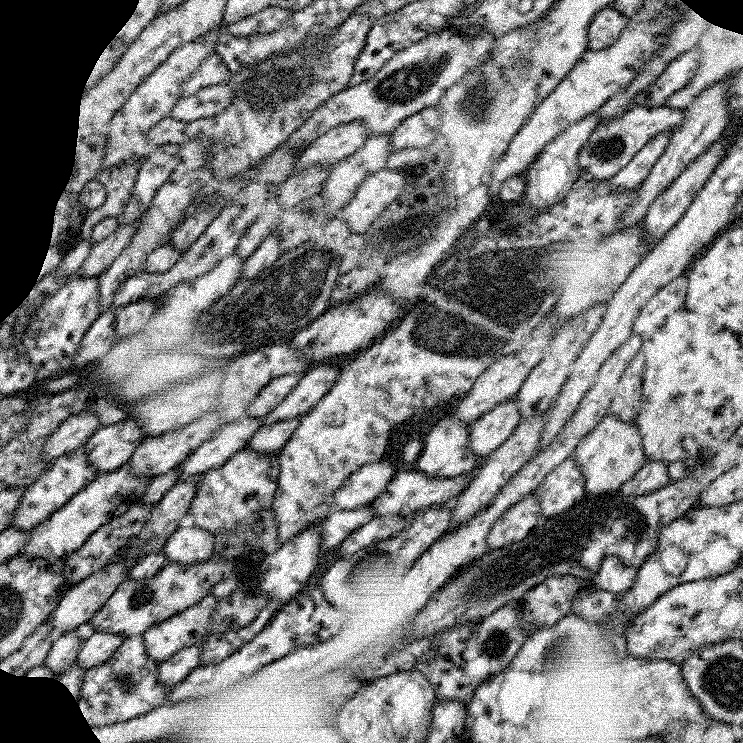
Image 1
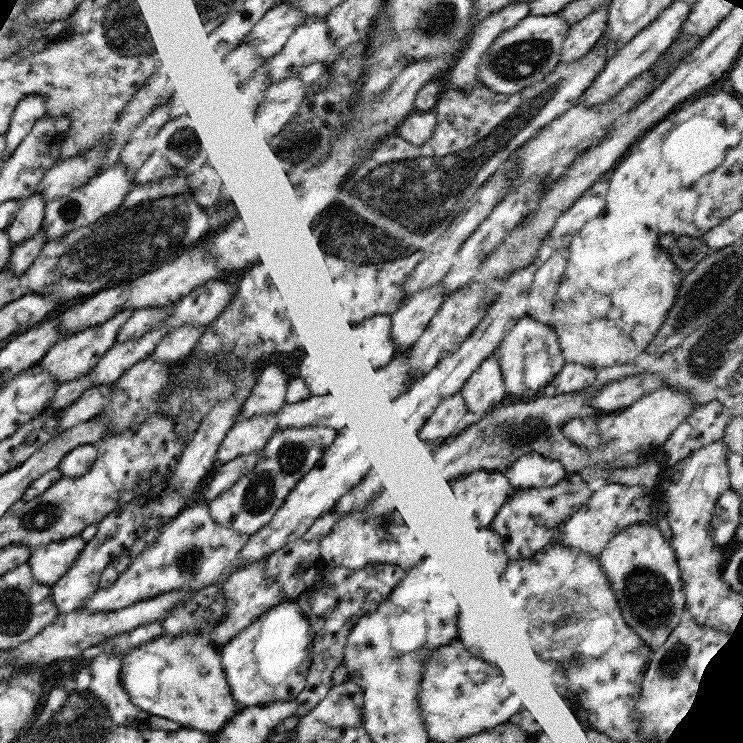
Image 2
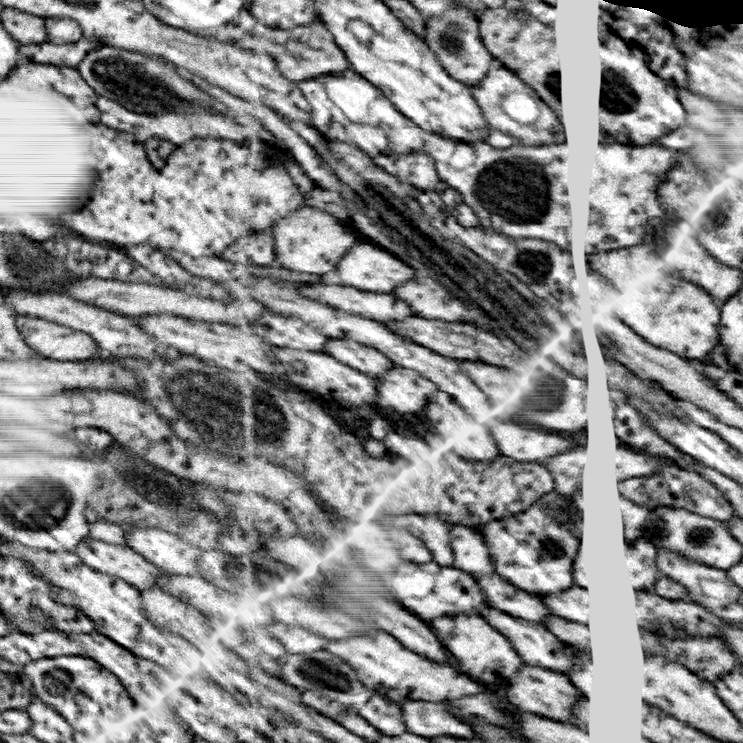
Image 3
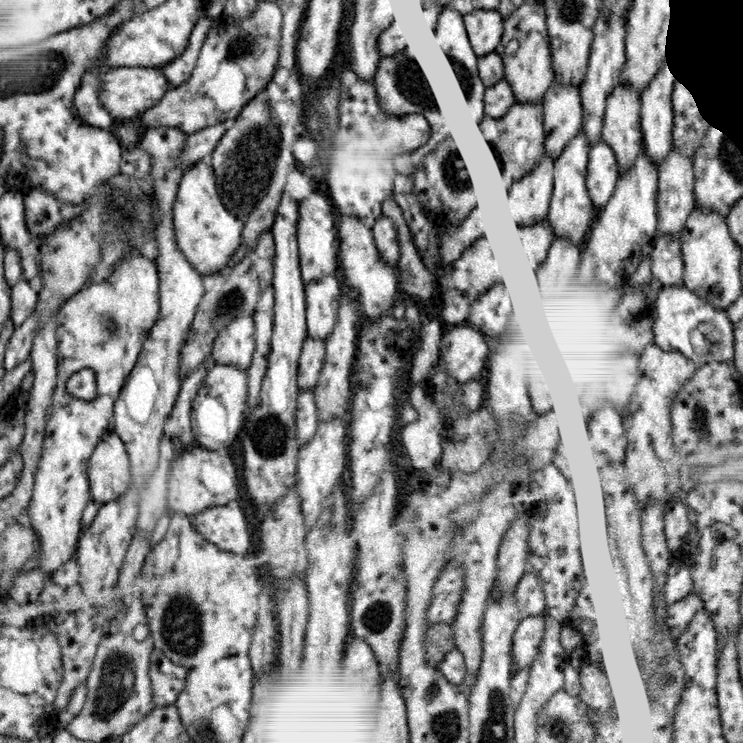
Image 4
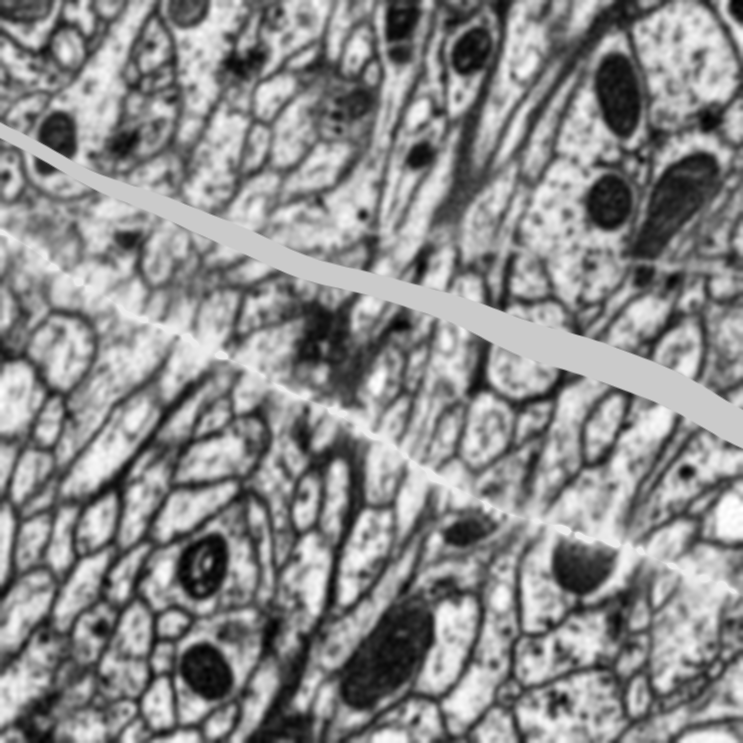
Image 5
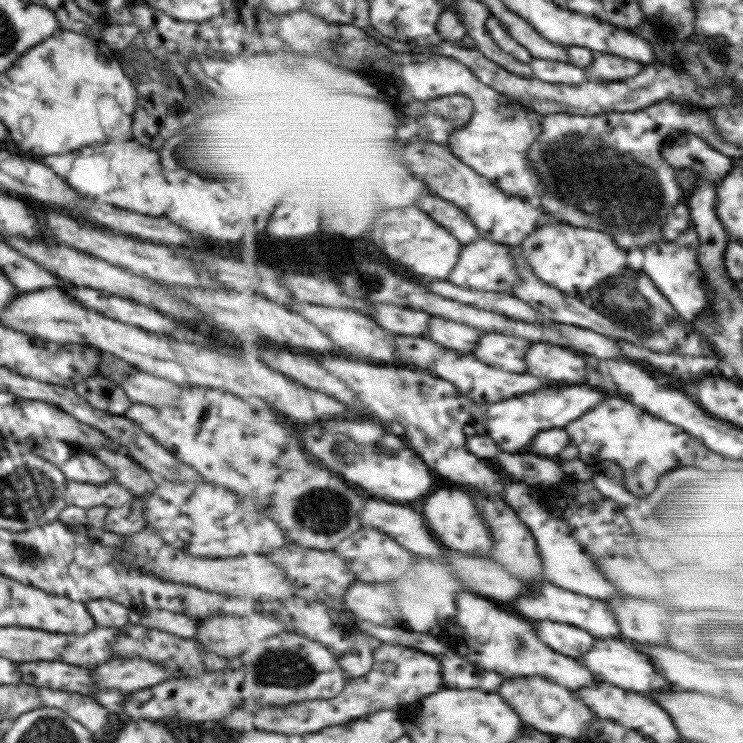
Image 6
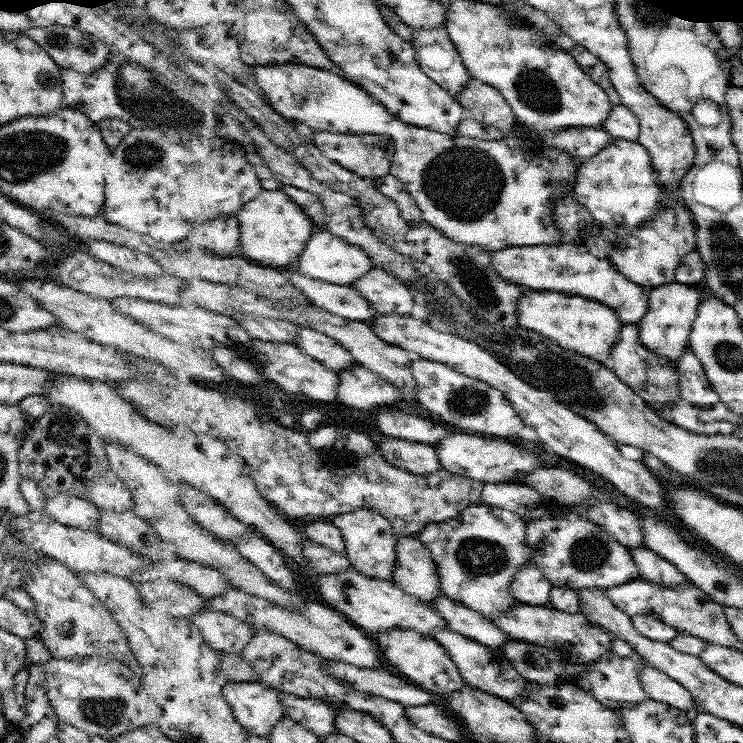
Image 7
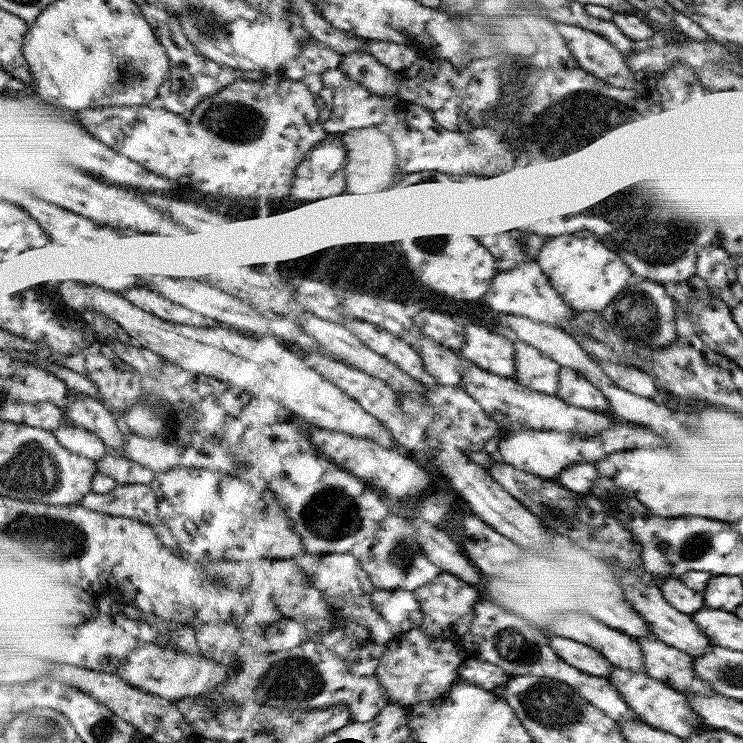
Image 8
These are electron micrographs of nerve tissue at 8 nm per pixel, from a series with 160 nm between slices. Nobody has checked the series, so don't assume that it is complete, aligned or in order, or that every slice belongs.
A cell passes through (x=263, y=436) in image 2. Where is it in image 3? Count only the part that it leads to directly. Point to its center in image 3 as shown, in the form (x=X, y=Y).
(x=530, y=447)

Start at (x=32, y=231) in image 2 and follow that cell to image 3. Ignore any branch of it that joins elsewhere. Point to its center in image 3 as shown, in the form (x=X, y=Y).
(x=423, y=719)

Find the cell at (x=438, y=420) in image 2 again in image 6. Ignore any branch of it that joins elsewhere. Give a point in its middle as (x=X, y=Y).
(x=485, y=265)

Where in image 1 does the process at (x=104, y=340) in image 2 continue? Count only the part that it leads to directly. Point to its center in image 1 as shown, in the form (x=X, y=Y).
(x=156, y=456)

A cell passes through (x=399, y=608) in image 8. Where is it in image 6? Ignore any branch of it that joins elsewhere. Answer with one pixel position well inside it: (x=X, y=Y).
(x=378, y=603)

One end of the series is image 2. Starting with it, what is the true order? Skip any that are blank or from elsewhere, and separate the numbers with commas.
2, 1, 3, 7, 5, 4, 6, 8

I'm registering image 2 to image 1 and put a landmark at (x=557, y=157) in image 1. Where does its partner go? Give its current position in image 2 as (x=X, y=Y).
(x=477, y=60)

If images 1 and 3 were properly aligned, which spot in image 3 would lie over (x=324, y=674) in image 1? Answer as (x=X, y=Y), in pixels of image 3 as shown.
(x=665, y=389)

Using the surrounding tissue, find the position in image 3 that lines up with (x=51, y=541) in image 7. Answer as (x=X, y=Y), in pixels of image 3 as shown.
(x=121, y=567)

